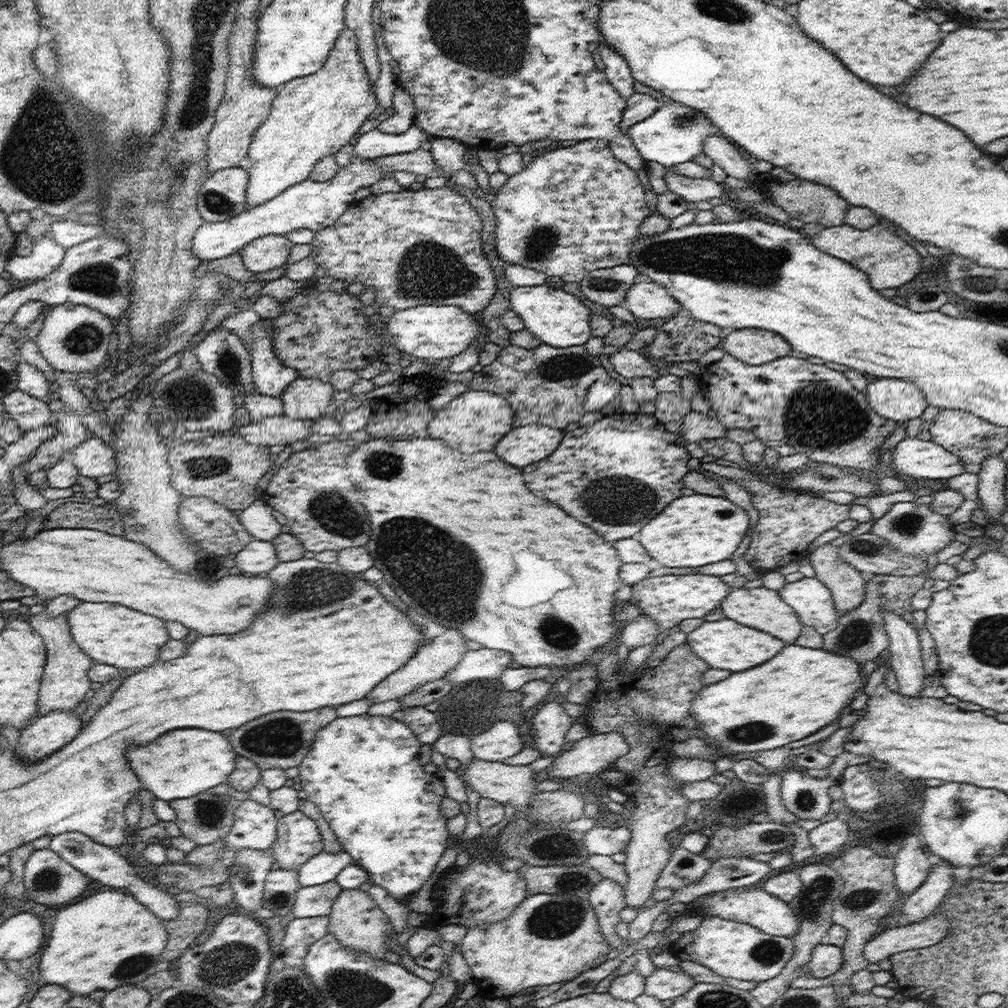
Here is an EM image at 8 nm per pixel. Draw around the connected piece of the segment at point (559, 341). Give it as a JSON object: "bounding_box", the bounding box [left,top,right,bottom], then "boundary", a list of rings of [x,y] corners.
{"bounding_box":[509,284,592,348],"boundary":[[[548,284],[514,287],[509,299],[511,302],[509,308],[522,319],[525,329],[544,344],[568,348],[583,345],[592,337],[591,310],[575,295],[562,288],[551,287]]]}

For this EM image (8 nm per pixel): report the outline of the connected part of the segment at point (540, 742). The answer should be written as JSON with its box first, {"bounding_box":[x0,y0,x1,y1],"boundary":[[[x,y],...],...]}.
{"bounding_box":[532,700,575,757],"boundary":[[[554,700],[544,704],[532,719],[535,734],[532,747],[542,752],[543,757],[560,752],[566,733],[575,721],[562,703]]]}

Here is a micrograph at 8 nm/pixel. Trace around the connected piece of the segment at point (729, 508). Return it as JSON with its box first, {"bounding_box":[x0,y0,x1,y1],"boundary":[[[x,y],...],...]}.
{"bounding_box":[640,493,748,568],"boundary":[[[694,493],[672,500],[660,516],[645,524],[640,543],[653,558],[654,565],[694,568],[731,558],[748,530],[748,522],[748,513],[726,497]]]}

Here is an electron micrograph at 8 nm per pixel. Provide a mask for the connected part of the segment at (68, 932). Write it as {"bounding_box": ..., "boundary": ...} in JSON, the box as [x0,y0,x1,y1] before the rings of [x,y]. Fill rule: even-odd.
{"bounding_box":[38,891,168,995],"boundary":[[[122,891],[98,892],[62,908],[54,918],[48,948],[42,952],[38,970],[44,984],[64,986],[73,995],[110,991],[125,984],[143,985],[168,942],[165,922]]]}

